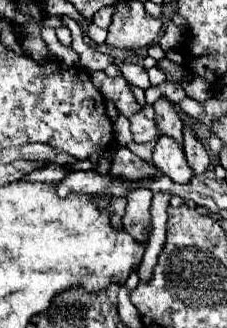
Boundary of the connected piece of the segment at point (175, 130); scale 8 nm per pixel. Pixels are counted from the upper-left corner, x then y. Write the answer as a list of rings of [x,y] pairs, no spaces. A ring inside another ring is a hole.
[[[160,98],[160,100],[154,102],[154,110],[156,110],[154,122],[158,124],[160,134],[174,138],[182,146],[184,144],[184,138],[182,138],[182,120],[176,114],[174,104],[168,98]]]

